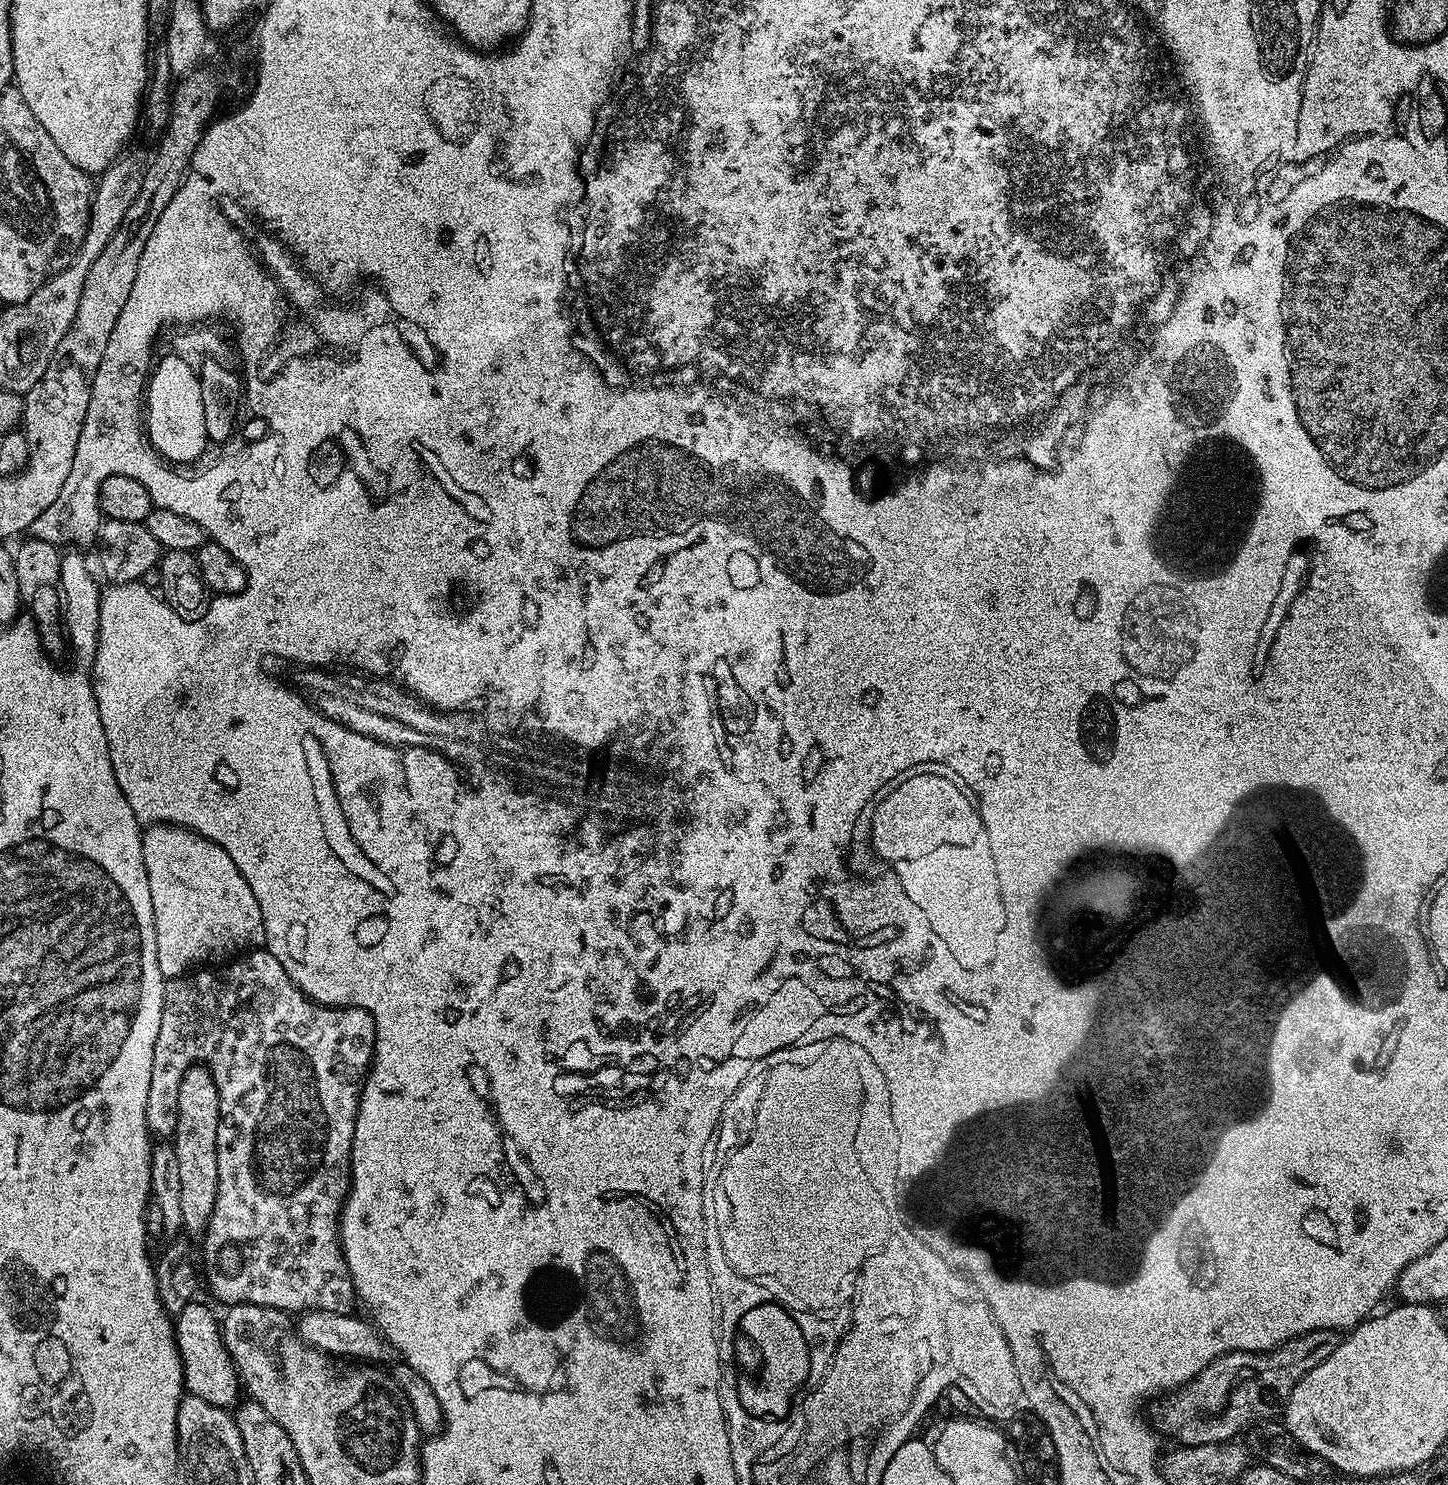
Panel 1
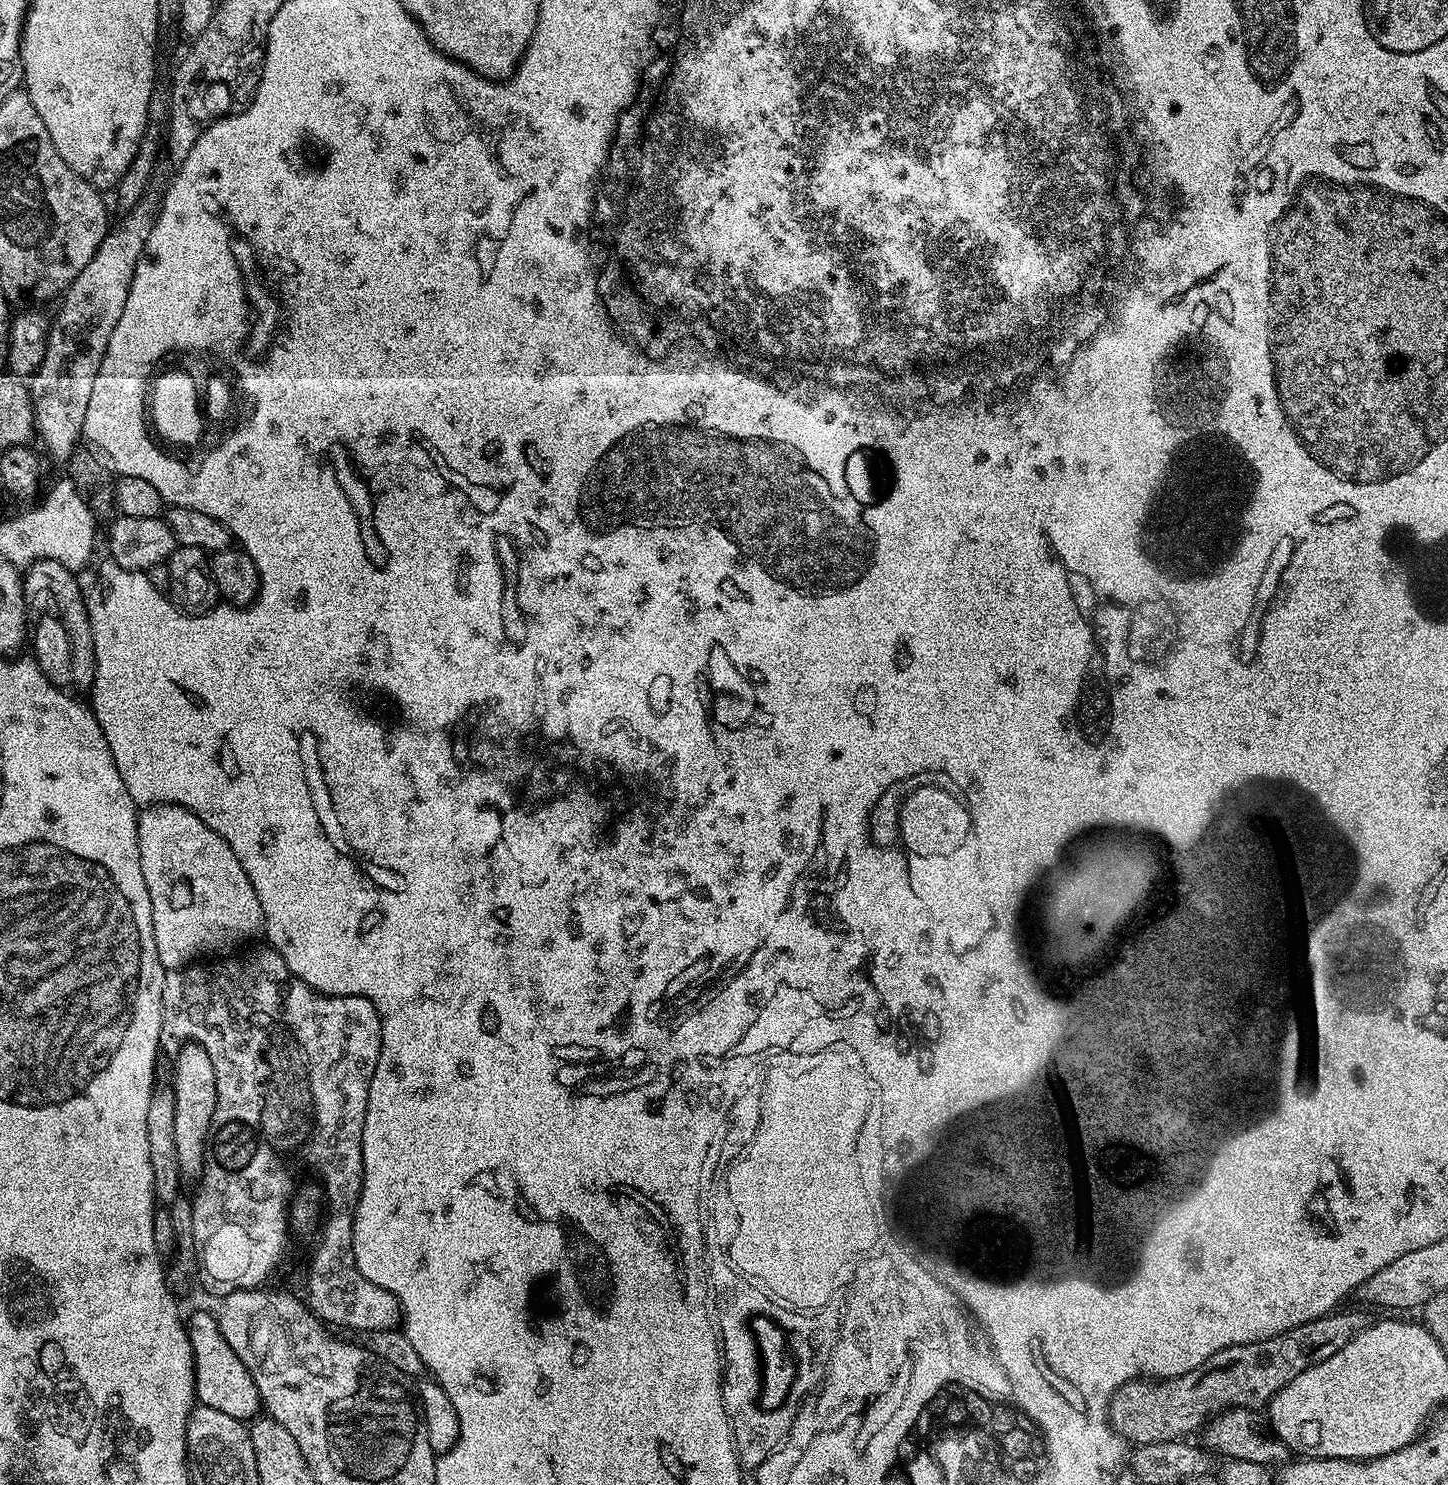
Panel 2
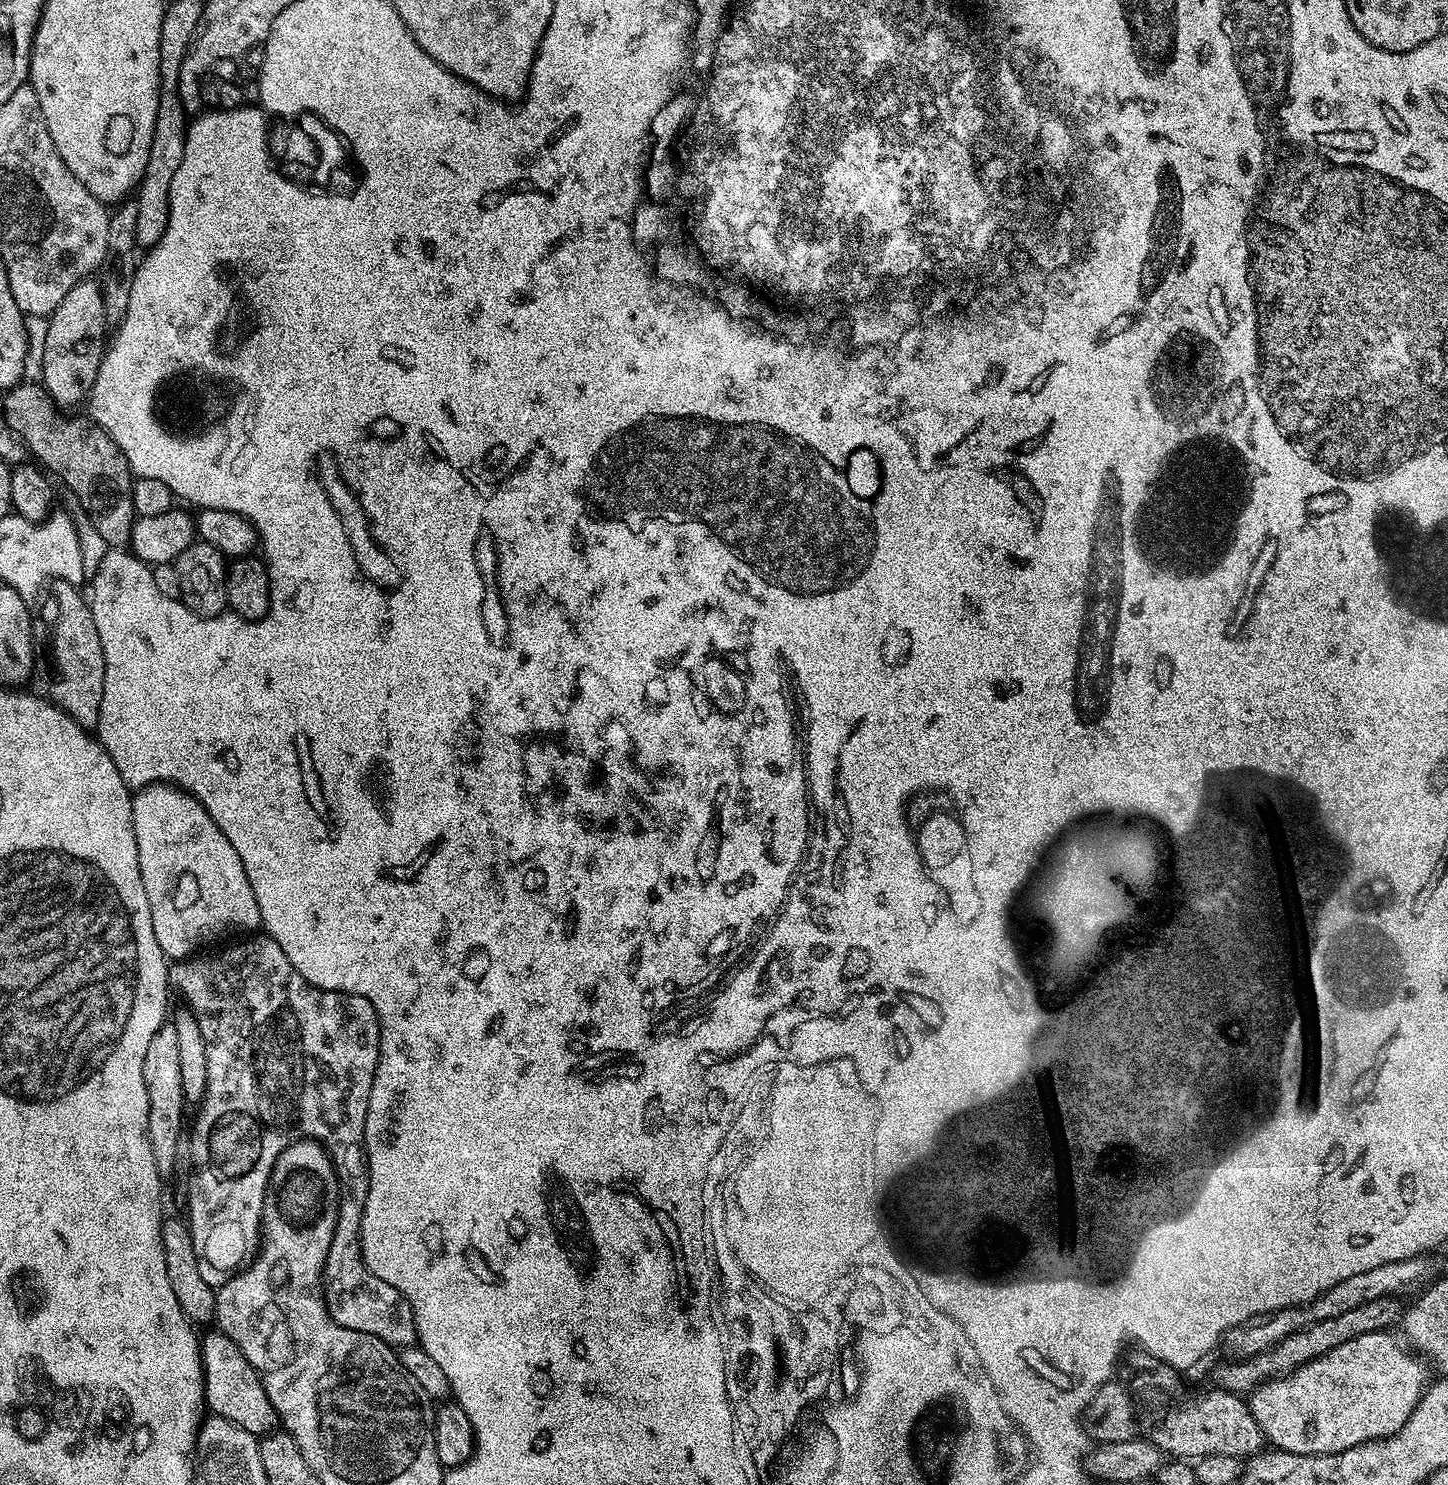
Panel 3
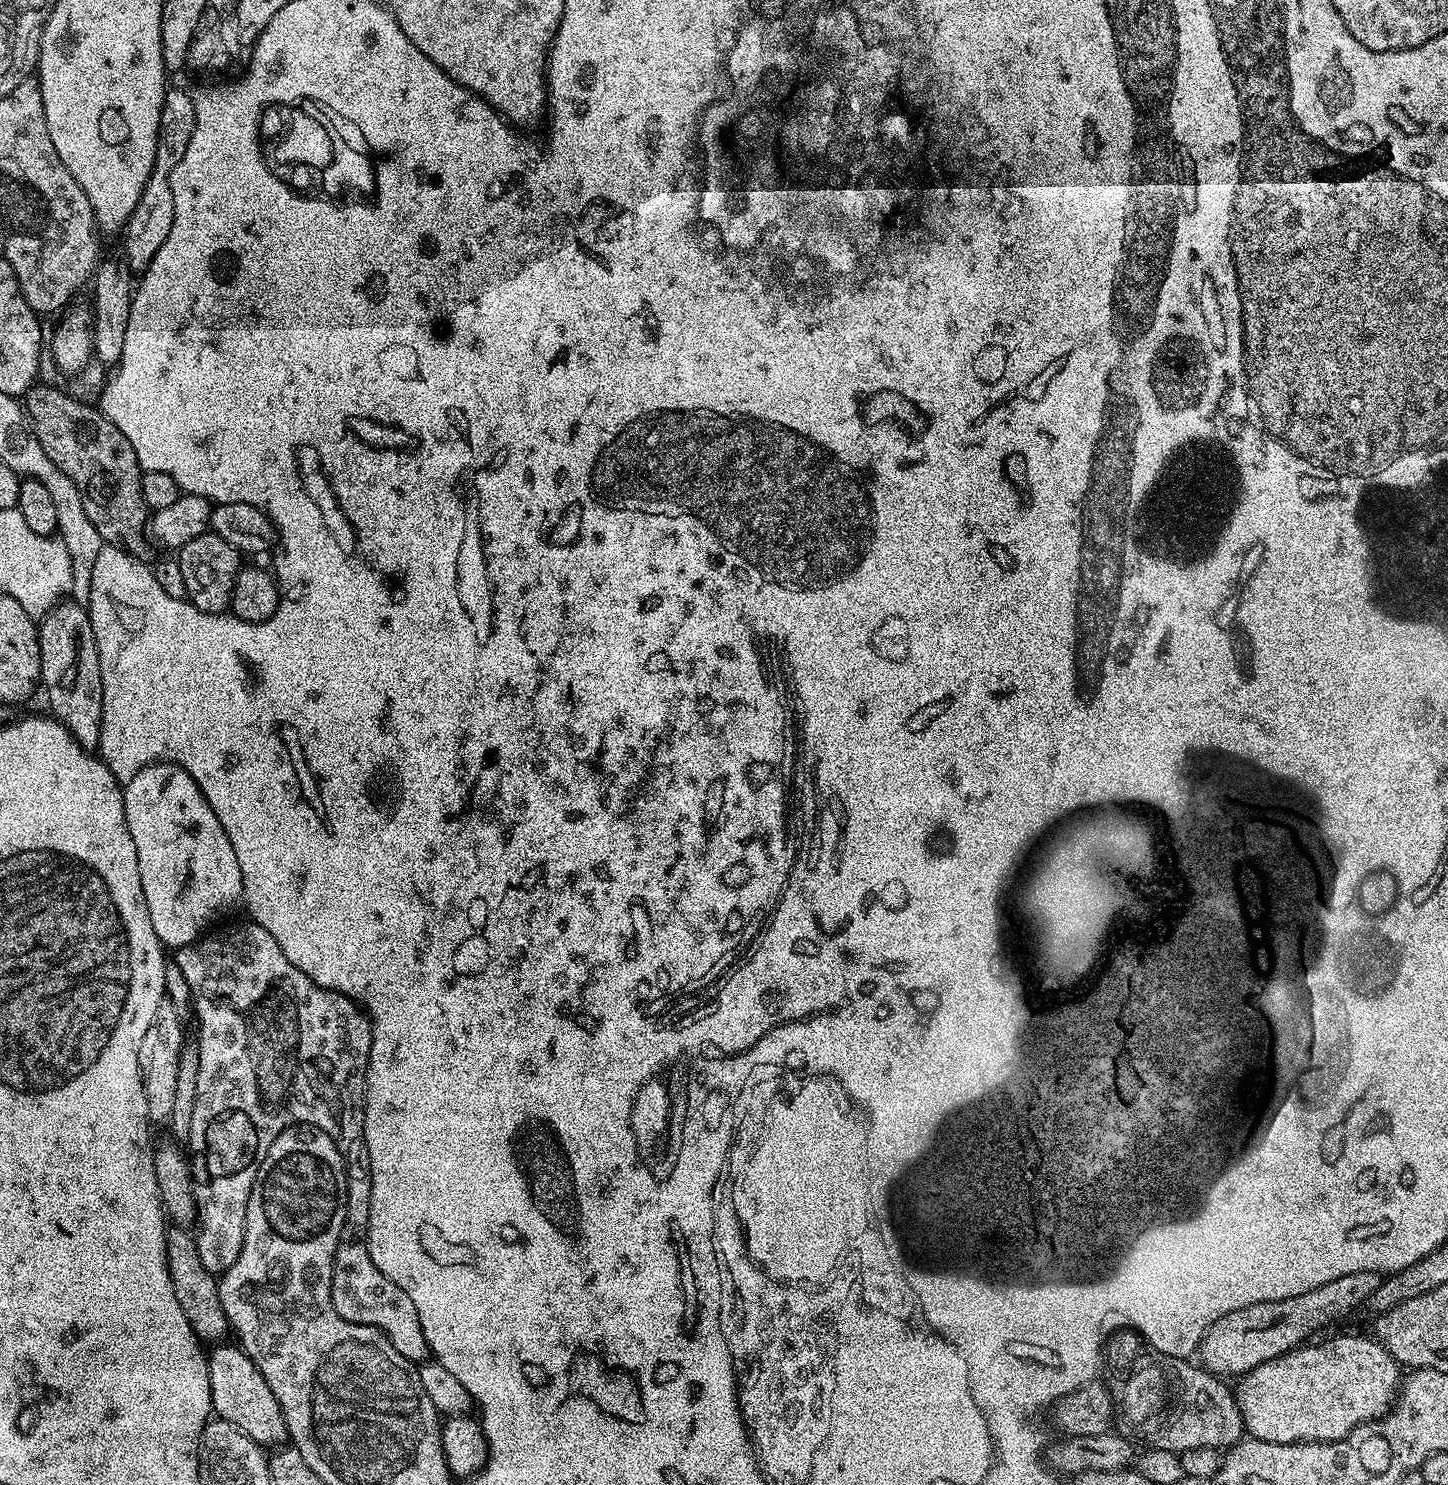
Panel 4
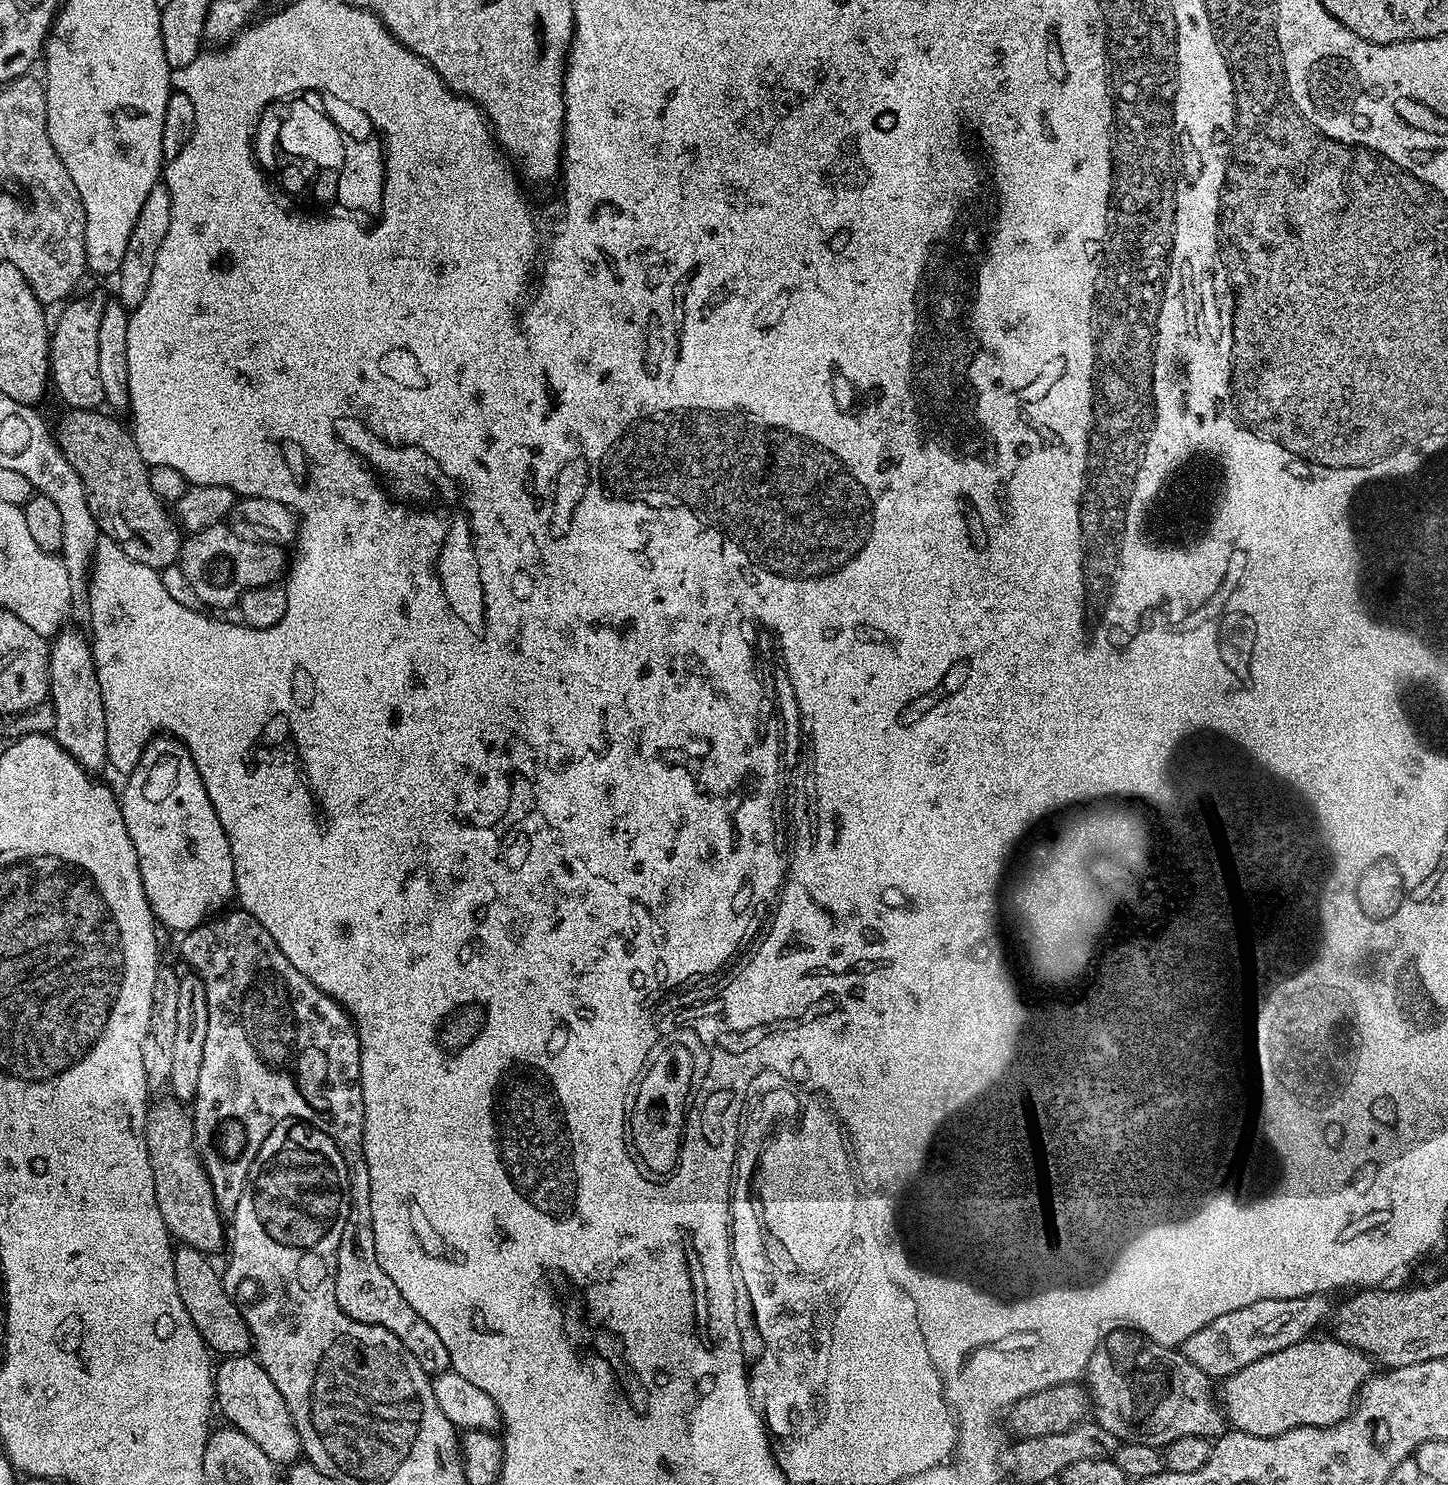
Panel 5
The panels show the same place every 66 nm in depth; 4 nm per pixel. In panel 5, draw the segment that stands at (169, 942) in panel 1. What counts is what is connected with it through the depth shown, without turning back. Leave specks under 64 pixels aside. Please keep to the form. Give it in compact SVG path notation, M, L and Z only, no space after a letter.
M157 734L153 736L152 739L148 741L148 745L144 747L144 753L138 762L138 766L134 766L134 770L127 773L126 780L128 780L128 785L124 788L124 796L122 792L122 795L119 797L120 809L122 810L122 818L126 822L126 830L128 831L130 842L134 842L134 850L138 854L138 870L142 874L144 893L148 899L149 906L152 907L152 915L156 917L157 921L159 921L163 927L165 924L166 927L173 928L177 934L186 933L190 931L191 928L197 928L197 926L204 923L205 920L215 917L217 913L225 907L223 904L226 903L228 899L230 901L233 899L238 873L236 871L232 847L226 838L226 830L222 830L222 822L218 822L218 814L214 810L214 806L206 794L206 786L202 782L202 778L194 766L194 758L183 740L167 734Z

